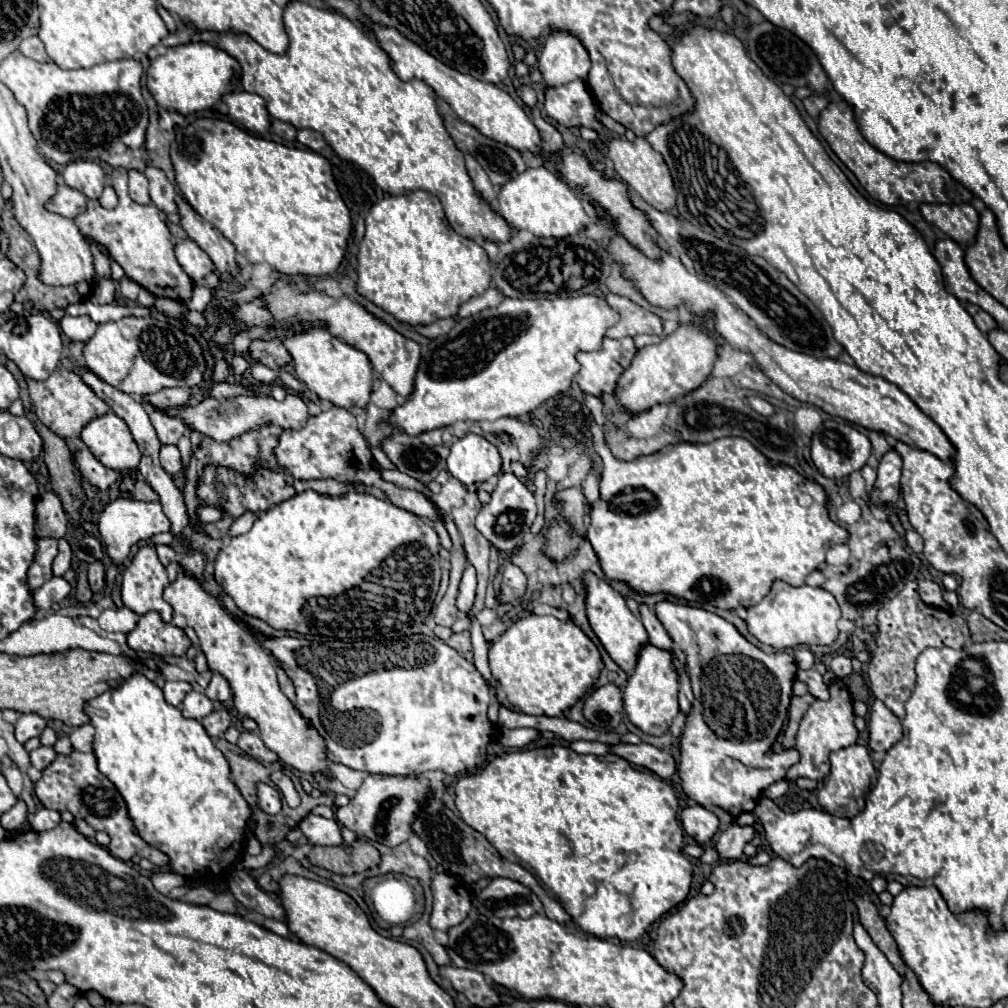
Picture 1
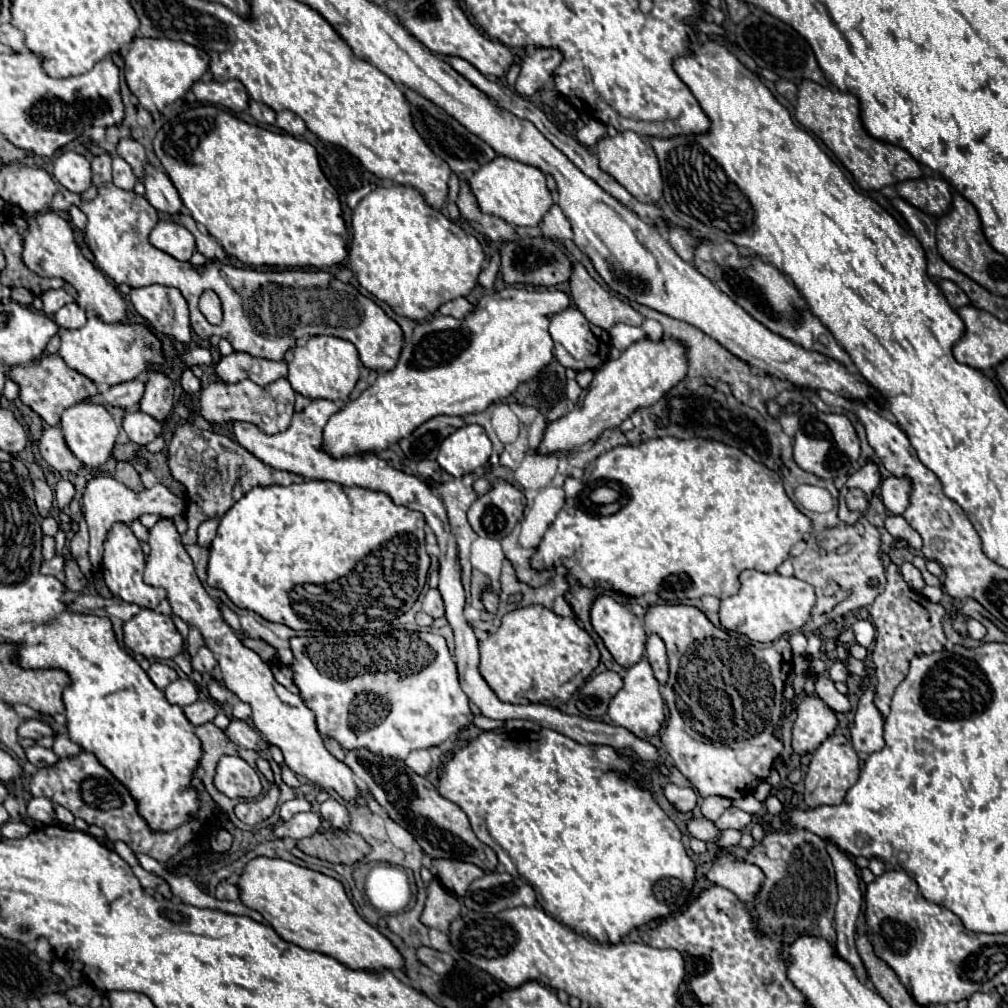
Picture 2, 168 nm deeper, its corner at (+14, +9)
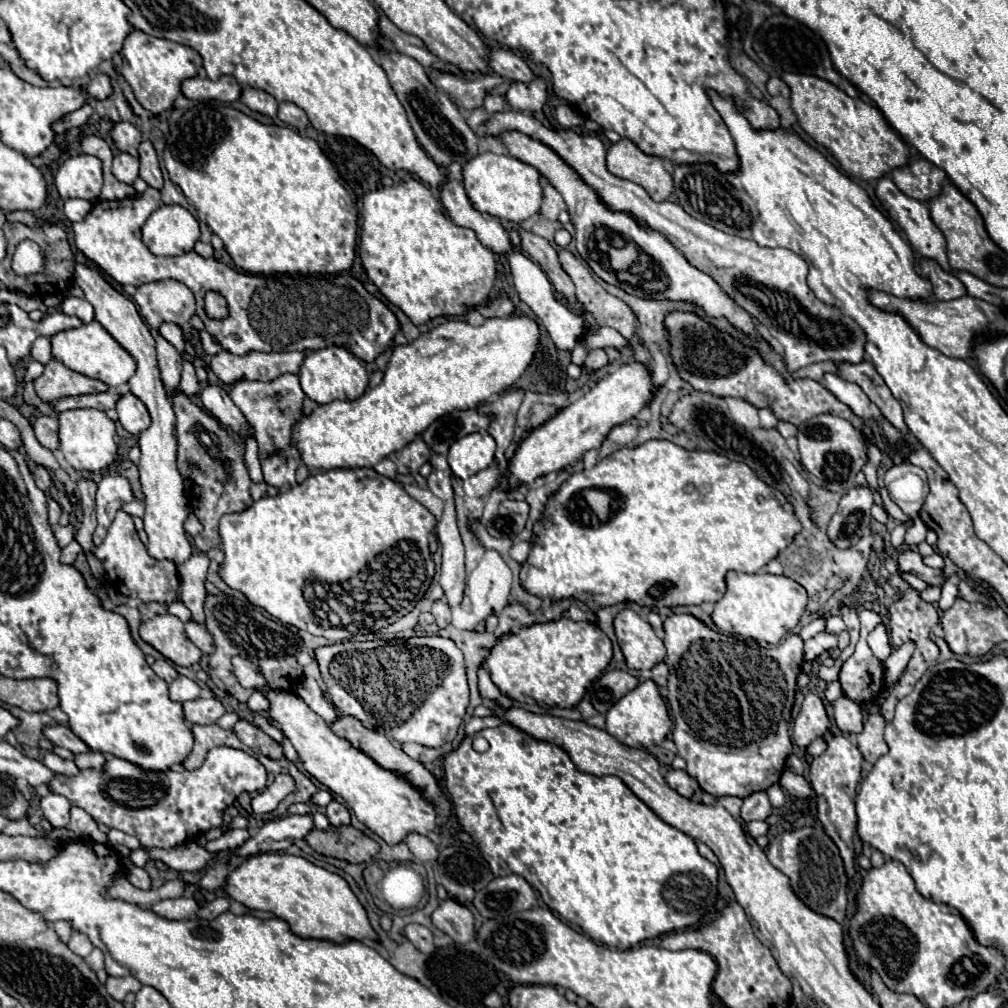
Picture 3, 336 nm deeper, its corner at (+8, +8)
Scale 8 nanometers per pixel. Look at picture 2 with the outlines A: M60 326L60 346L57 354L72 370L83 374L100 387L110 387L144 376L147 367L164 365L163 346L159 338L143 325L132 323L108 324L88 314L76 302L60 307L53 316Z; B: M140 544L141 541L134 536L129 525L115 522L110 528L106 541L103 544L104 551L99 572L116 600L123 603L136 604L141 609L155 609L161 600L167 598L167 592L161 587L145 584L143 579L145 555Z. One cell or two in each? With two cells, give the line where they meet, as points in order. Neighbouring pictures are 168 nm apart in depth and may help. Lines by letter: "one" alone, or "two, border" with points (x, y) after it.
A: two, border (88, 314), (85, 323), (80, 327), (61, 329)
B: one

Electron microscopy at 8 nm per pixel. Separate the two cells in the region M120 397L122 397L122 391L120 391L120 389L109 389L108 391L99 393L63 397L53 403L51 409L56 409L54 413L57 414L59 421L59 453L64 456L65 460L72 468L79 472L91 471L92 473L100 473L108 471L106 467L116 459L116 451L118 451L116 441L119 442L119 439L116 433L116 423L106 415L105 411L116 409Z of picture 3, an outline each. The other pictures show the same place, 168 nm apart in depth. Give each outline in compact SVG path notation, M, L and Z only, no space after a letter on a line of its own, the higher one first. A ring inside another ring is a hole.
M109 389L108 391L78 395L74 397L63 397L53 403L51 409L56 409L54 413L69 411L79 408L94 408L100 411L116 409L119 404L122 391L120 389Z
M79 408L57 413L59 421L58 436L60 438L59 453L68 464L79 472L106 472L108 465L116 459L119 442L116 423L105 411L94 408Z

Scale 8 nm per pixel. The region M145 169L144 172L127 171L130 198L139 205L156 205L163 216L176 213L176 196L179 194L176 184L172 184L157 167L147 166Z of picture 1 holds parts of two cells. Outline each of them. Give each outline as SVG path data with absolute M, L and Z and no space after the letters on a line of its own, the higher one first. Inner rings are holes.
M147 166L145 169L144 175L149 181L152 204L158 207L163 216L176 213L178 211L176 196L179 194L176 184L172 184L164 171L157 167Z
M127 171L129 176L129 195L135 203L139 205L151 205L152 198L149 195L149 181L144 175L144 172L140 171Z

